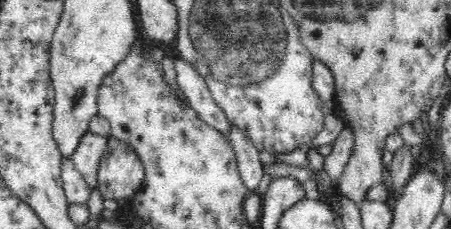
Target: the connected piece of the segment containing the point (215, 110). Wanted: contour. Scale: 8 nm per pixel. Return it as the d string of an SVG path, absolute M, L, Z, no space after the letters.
M175 56L174 66L177 83L195 115L205 125L212 127L224 137L229 137L231 124L221 108L214 103L212 93L204 77L180 57Z

